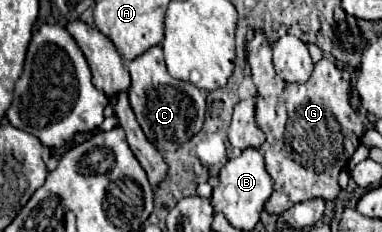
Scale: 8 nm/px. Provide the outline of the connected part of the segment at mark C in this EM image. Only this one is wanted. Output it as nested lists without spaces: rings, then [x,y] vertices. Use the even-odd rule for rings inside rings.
[[[153,46],[139,58],[131,60],[127,64],[127,70],[131,74],[129,86],[131,108],[147,140],[159,152],[175,152],[181,144],[191,140],[201,130],[205,118],[205,92],[201,92],[193,84],[169,76],[161,46]]]

